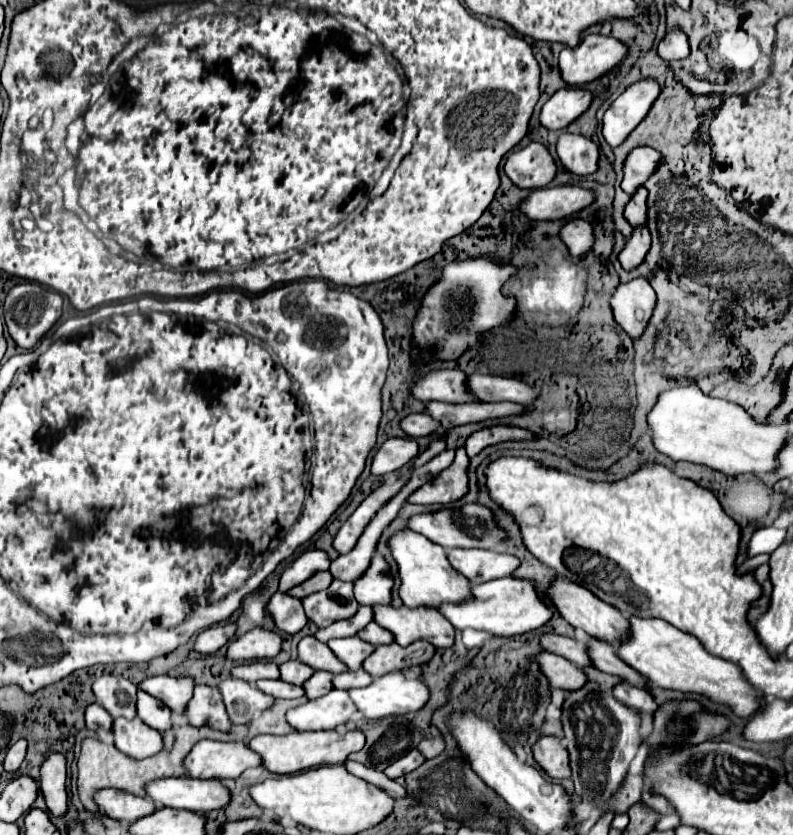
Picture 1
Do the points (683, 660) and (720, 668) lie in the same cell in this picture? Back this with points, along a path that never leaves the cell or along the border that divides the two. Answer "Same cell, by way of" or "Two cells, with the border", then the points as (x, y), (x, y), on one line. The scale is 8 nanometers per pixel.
Same cell, by way of (702, 666)

